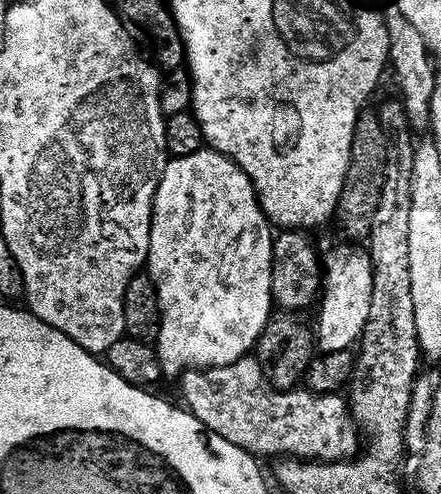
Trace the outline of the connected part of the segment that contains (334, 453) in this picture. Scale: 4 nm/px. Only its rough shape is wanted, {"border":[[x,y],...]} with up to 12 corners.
{"border":[[256,358],[180,377],[184,407],[255,458],[358,455],[344,395],[272,391]]}

